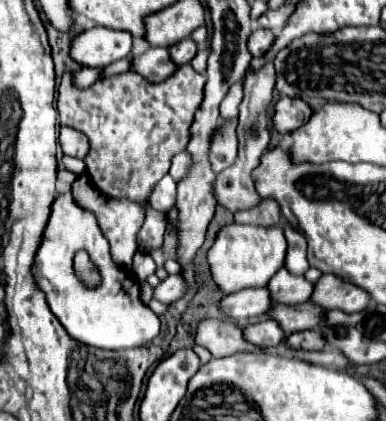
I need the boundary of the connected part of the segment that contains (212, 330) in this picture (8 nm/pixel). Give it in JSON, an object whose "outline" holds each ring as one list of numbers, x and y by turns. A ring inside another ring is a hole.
{"outline":[[203,319,197,325,195,343,209,349,213,357,227,357,239,351,265,351,261,345,253,345,243,339,243,329,229,321]]}

